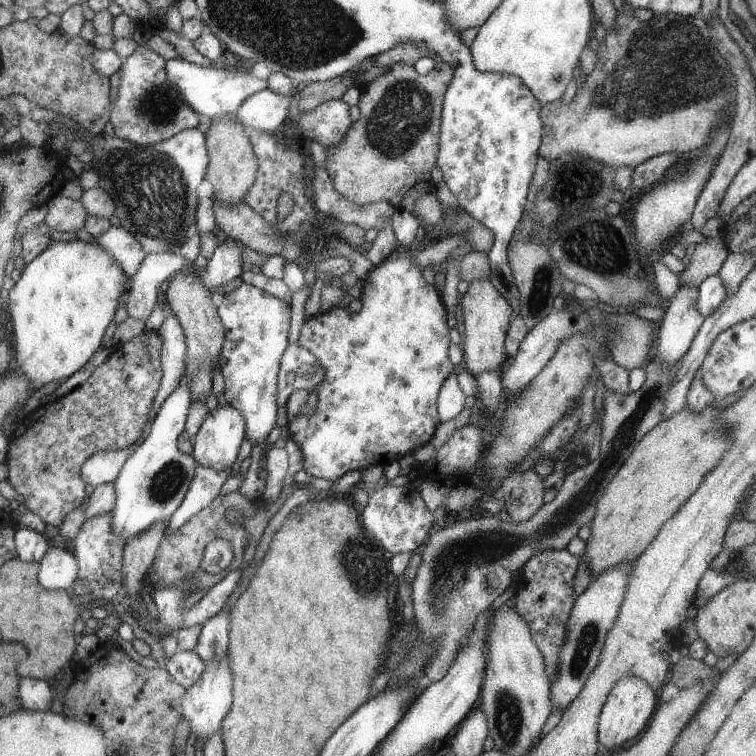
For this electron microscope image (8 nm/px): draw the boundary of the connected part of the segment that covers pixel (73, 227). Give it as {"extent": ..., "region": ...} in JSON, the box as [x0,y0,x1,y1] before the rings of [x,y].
{"extent":[44,194,88,233],"region":[[[58,194],[46,200],[46,203],[48,210],[44,223],[51,232],[76,233],[84,226],[85,218],[88,215],[79,200],[63,198]]]}

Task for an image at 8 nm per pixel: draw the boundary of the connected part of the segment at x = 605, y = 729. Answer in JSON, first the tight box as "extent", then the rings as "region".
{"extent":[599,676,657,752],"region":[[[623,676],[623,679],[611,688],[599,714],[599,745],[604,751],[609,752],[611,748],[617,748],[623,742],[635,738],[645,728],[649,716],[654,715],[653,708],[657,706],[655,702],[657,700],[653,696],[653,690],[645,680],[639,680],[635,676]]]}

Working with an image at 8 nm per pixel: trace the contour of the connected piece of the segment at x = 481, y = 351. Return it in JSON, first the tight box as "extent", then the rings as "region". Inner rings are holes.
{"extent":[460,278,511,376],"region":[[[477,278],[468,284],[467,290],[462,294],[463,339],[460,346],[463,351],[464,369],[472,376],[476,376],[479,372],[497,371],[497,366],[505,360],[503,336],[505,330],[510,328],[511,310],[509,302],[488,278]]]}

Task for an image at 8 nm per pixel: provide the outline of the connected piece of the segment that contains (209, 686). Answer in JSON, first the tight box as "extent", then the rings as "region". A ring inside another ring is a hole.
{"extent":[182,657,231,747],"region":[[[227,657],[221,658],[219,662],[209,662],[204,668],[197,682],[187,687],[185,699],[182,703],[183,720],[188,723],[189,733],[194,735],[195,747],[200,741],[205,744],[205,740],[220,730],[221,720],[225,718],[231,702],[231,672],[229,672],[229,662]]]}

